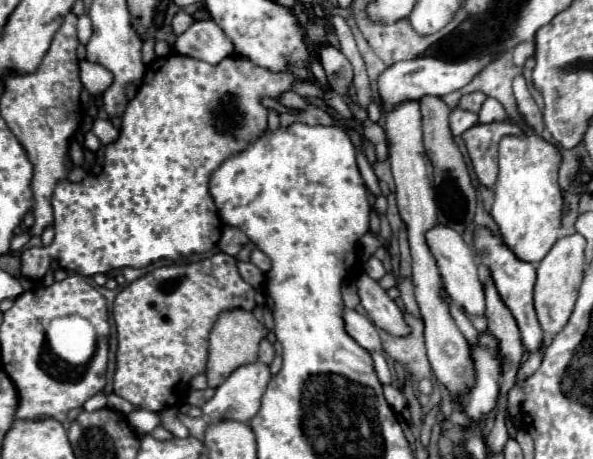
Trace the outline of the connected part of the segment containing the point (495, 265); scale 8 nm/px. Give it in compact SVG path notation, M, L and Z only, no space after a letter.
M480 228L480 230L476 232L476 252L478 252L482 264L486 264L486 266L490 268L500 298L504 300L504 304L510 308L510 312L514 314L514 318L516 318L516 322L518 322L524 350L526 350L526 352L538 352L538 350L542 348L544 332L542 332L542 328L540 328L540 322L538 322L538 318L536 318L534 304L532 304L532 290L534 290L534 282L536 282L536 268L534 268L532 264L528 264L528 262L518 260L518 258L508 250L508 246L502 244L502 240L500 240L498 236L492 236L490 230L486 230L486 228Z

